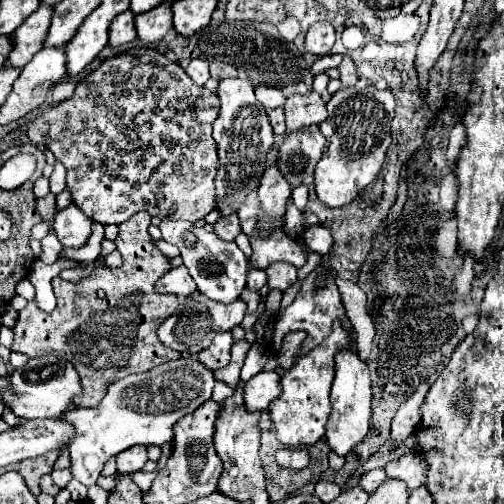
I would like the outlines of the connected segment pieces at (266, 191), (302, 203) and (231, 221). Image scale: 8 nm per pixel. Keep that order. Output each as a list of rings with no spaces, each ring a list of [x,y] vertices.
[[[277,159],[265,169],[257,193],[263,205],[263,213],[267,213],[267,217],[283,217],[291,199],[291,185],[279,171]]]
[[[299,185],[293,189],[293,205],[299,209],[299,211],[305,211],[309,203],[309,191],[307,191],[307,185]]]
[[[231,213],[227,217],[221,217],[215,223],[215,235],[221,237],[223,241],[235,241],[235,237],[241,233],[241,221],[237,213]]]

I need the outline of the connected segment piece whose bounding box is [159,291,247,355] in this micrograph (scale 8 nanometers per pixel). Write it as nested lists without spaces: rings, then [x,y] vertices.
[[[195,291],[193,295],[189,295],[189,297],[183,299],[183,305],[179,303],[177,311],[169,319],[165,319],[161,323],[161,327],[159,327],[159,339],[167,347],[171,347],[171,349],[175,349],[179,353],[197,355],[199,351],[203,351],[203,349],[207,349],[211,345],[211,341],[213,341],[213,337],[217,333],[231,331],[233,325],[239,325],[243,321],[245,311],[247,311],[247,305],[245,305],[243,299],[237,299],[237,301],[229,303],[229,305],[223,305],[223,303],[207,299],[199,291]]]

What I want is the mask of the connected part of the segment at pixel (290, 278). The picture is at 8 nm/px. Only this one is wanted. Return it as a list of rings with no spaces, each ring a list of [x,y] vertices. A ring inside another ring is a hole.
[[[271,263],[265,271],[267,271],[267,285],[271,289],[285,291],[297,279],[297,269],[291,263]]]

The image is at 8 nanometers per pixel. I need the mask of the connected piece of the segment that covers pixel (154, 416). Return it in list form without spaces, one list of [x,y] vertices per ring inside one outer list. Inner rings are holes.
[[[179,357],[167,361],[147,375],[131,375],[115,381],[107,397],[93,409],[75,409],[65,421],[73,423],[77,433],[69,443],[71,453],[71,473],[85,487],[95,485],[105,461],[133,445],[163,445],[173,437],[173,425],[187,413],[193,413],[203,405],[213,391],[215,377],[201,361],[193,357]]]

